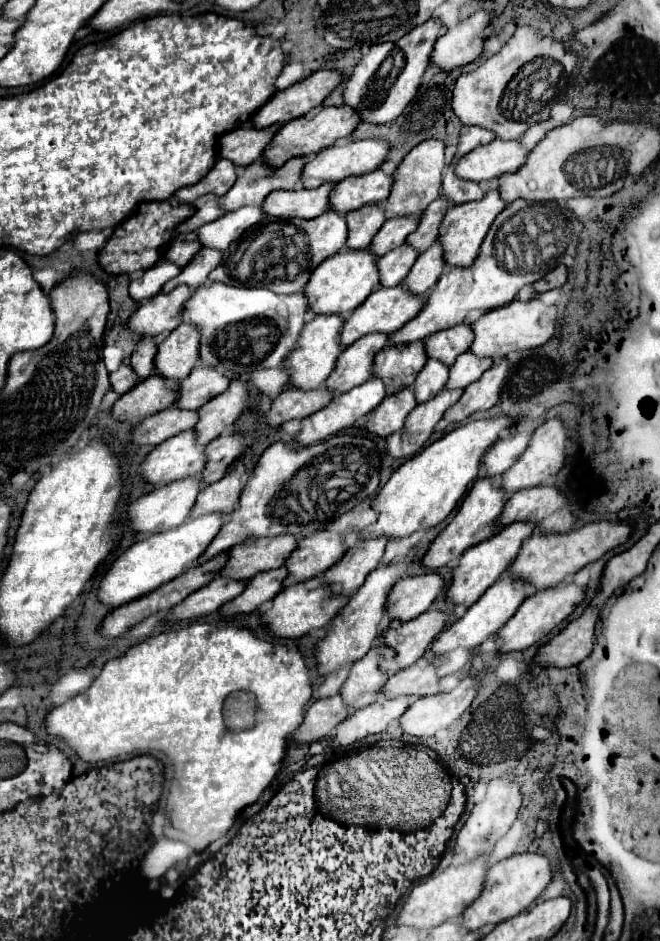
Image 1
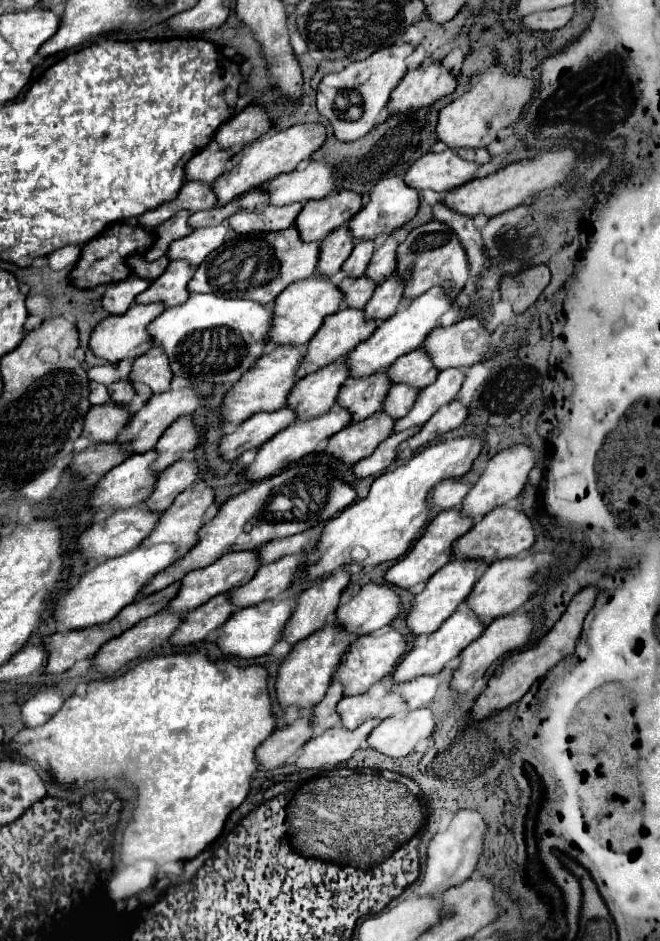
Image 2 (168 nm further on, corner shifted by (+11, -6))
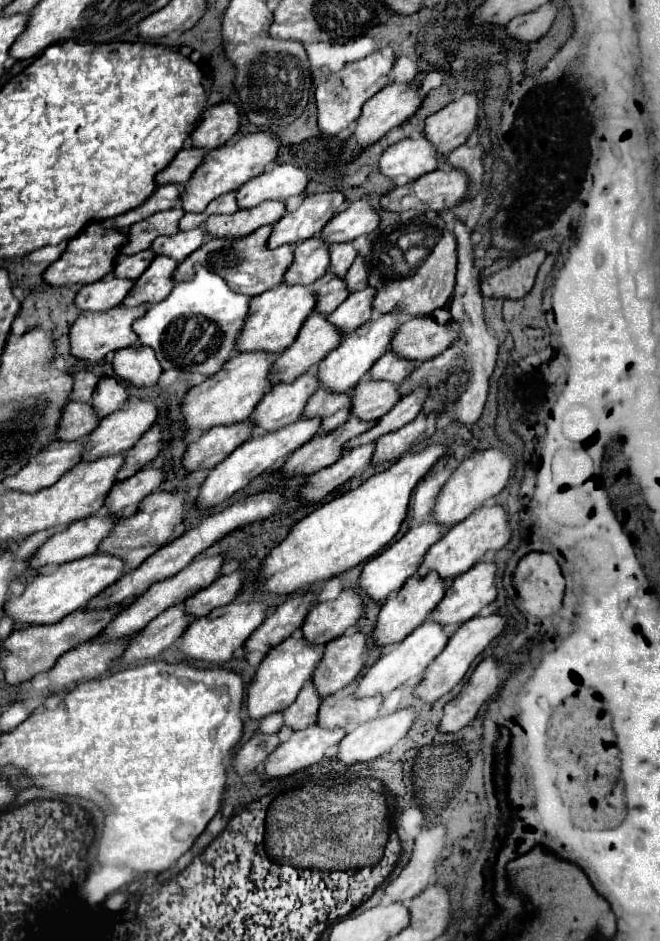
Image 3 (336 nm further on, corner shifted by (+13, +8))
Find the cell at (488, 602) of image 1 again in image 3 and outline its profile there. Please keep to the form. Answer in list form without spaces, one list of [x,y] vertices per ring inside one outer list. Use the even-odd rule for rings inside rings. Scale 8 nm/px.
[[[424,621],[420,627],[416,627],[402,643],[394,645],[390,651],[386,651],[366,673],[364,677],[358,681],[358,687],[354,691],[354,697],[362,699],[362,697],[374,697],[374,695],[386,695],[390,691],[394,691],[398,685],[402,685],[404,681],[416,679],[420,677],[428,663],[446,647],[446,641],[450,639],[450,631],[440,627],[438,623],[432,621]],[[384,663],[392,663],[392,665],[384,665]]]

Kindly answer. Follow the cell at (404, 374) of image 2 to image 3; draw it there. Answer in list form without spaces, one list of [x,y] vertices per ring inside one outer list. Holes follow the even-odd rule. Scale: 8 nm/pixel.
[[[386,353],[380,361],[376,361],[368,375],[372,381],[394,381],[396,385],[400,385],[414,371],[414,367],[416,363],[400,359],[394,353]]]

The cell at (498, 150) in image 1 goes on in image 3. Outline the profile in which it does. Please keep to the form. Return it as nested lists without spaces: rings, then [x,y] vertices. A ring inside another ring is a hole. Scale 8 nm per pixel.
[[[426,137],[416,139],[402,139],[390,145],[378,163],[382,175],[386,175],[391,182],[402,186],[408,181],[414,181],[434,169],[438,169],[442,159],[438,157],[436,149],[430,145]]]

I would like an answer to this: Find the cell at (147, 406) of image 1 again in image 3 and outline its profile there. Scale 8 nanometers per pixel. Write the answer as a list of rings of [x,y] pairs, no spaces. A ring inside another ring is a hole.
[[[70,401],[62,411],[62,421],[58,421],[58,441],[84,439],[96,429],[98,423],[100,417],[90,405]]]

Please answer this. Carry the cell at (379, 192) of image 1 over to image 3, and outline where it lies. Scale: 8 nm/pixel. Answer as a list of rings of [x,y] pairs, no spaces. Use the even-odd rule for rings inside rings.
[[[340,191],[304,197],[302,205],[296,211],[286,213],[272,227],[272,235],[268,237],[268,245],[272,249],[276,249],[286,243],[298,245],[310,237],[316,237],[342,205],[344,205],[344,195]]]

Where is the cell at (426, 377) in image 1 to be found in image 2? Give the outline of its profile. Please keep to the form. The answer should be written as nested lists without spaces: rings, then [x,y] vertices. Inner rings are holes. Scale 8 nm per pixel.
[[[402,383],[394,385],[392,391],[388,393],[386,401],[384,401],[384,409],[394,419],[400,419],[400,417],[404,417],[414,407],[418,393],[420,393],[420,389],[412,387],[412,385],[402,385]]]

